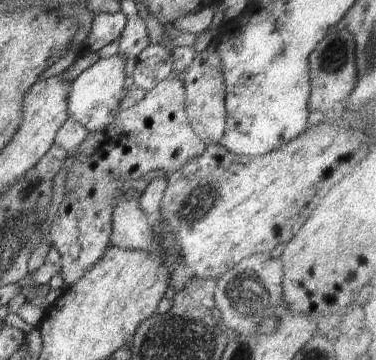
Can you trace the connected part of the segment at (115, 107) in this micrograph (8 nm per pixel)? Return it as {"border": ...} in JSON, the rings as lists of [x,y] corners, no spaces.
{"border":[[[119,53],[111,57],[101,58],[97,63],[93,63],[76,77],[69,85],[69,95],[67,95],[68,113],[73,119],[77,119],[87,132],[97,133],[103,131],[109,123],[115,121],[119,113],[119,103],[121,101],[125,85],[124,67],[127,59],[123,59]]]}

